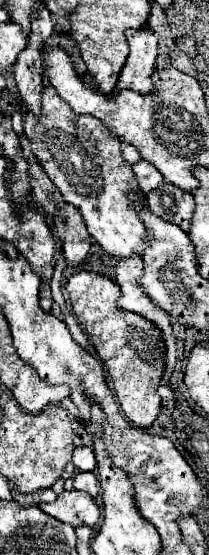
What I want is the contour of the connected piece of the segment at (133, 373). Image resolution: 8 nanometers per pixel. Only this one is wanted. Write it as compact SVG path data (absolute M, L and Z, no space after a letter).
M76 272L66 284L72 310L80 320L82 330L94 344L96 354L104 362L110 380L114 380L114 394L122 412L140 428L148 428L160 414L160 396L156 392L164 366L166 366L166 344L160 334L160 328L146 320L140 314L120 310L116 300L121 296L121 289L114 280L100 276L96 272Z

